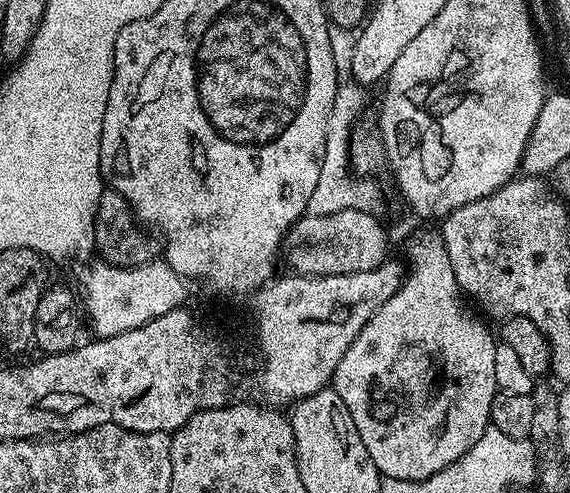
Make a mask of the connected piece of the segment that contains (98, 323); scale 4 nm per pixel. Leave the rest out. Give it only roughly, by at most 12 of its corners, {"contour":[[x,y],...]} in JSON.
{"contour":[[165,261],[92,262],[81,303],[98,338],[180,310],[188,280]]}

